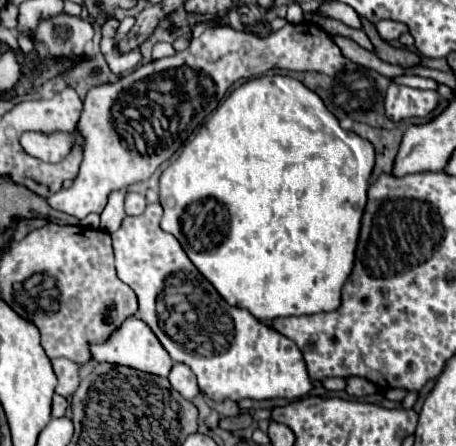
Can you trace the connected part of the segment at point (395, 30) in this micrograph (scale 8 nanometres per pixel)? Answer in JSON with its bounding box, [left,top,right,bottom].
[376,20,406,42]

